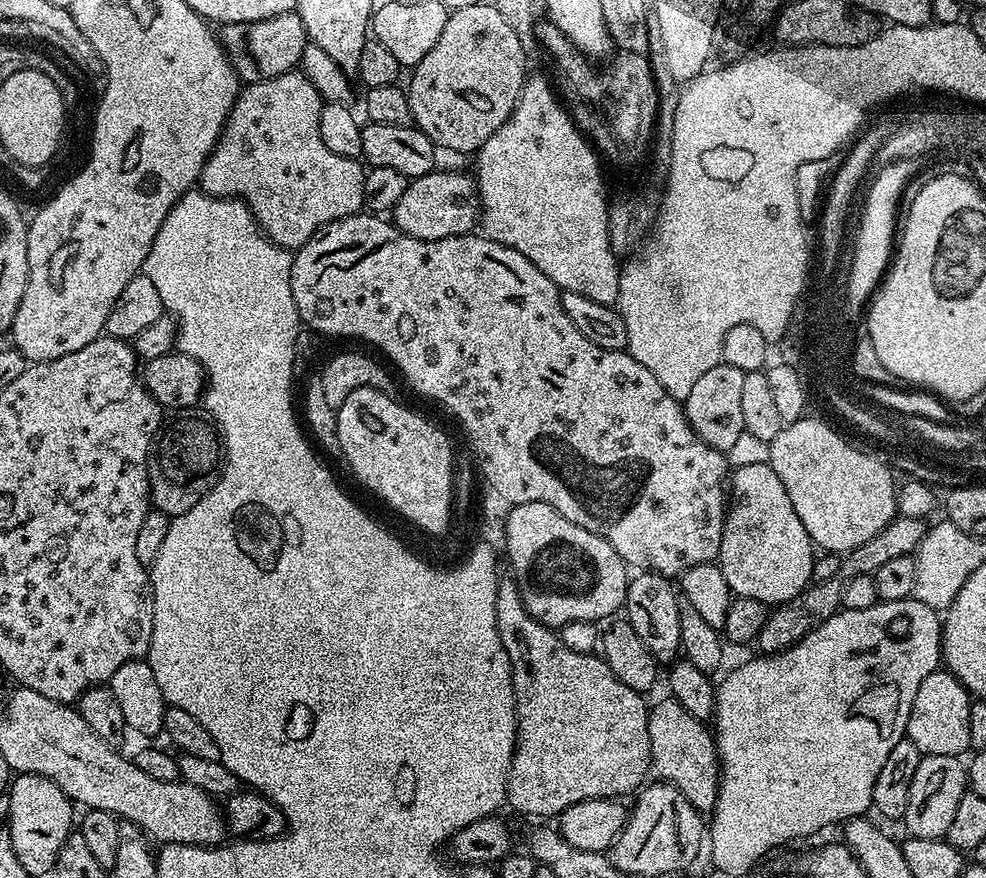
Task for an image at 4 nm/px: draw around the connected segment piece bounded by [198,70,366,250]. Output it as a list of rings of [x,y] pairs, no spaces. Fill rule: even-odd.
[[[300,70],[287,72],[262,84],[247,85],[237,96],[224,131],[200,171],[198,184],[205,196],[243,200],[260,231],[280,248],[301,248],[319,228],[325,228],[335,220],[355,216],[364,208],[365,165],[359,159],[326,150],[322,130],[318,130],[321,107],[318,90]]]

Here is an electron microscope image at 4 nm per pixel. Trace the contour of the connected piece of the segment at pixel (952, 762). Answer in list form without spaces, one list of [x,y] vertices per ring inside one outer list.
[[[921,755],[918,770],[914,770],[914,782],[910,782],[910,799],[906,805],[903,827],[908,827],[909,837],[939,840],[947,837],[950,822],[954,822],[954,813],[958,811],[958,802],[962,802],[968,788],[968,774],[965,765],[955,756]]]

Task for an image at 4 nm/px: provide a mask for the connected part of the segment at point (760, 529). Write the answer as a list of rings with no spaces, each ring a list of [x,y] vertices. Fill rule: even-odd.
[[[771,464],[735,469],[730,476],[730,499],[726,504],[724,533],[718,557],[720,569],[722,574],[726,574],[726,582],[732,593],[754,598],[769,606],[784,604],[808,587],[812,580],[813,561],[814,545],[806,534],[806,526],[802,526],[798,514],[794,514],[794,506],[790,506],[790,494],[786,494],[786,486],[782,486],[782,478],[774,474]]]

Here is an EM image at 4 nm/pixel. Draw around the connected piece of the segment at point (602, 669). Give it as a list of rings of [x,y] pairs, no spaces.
[[[511,578],[501,579],[496,595],[496,625],[502,638],[502,646],[506,646],[506,654],[512,663],[512,685],[516,695],[516,749],[512,755],[512,765],[508,771],[507,807],[521,812],[524,816],[559,817],[570,806],[583,800],[602,800],[605,798],[624,798],[627,792],[635,793],[645,783],[644,775],[652,768],[652,751],[650,750],[650,730],[648,729],[649,701],[641,693],[630,690],[616,675],[608,669],[608,663],[599,655],[574,654],[574,650],[566,650],[559,635],[553,629],[538,622],[524,609],[520,591],[516,589],[516,581]]]

